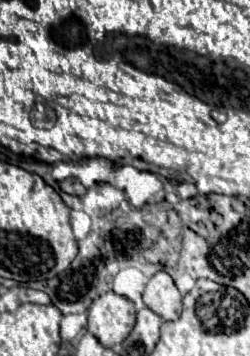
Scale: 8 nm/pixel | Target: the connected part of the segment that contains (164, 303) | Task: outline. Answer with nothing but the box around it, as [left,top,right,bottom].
[144,271,182,321]

